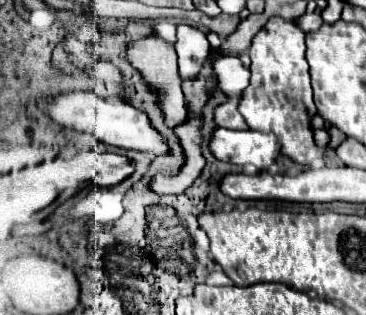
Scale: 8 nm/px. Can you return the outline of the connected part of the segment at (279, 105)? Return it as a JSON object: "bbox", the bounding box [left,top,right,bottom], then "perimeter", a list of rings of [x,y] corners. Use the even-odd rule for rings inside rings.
{"bbox":[239,17,327,165],"perimeter":[[[271,17],[267,25],[253,37],[253,43],[249,47],[249,57],[251,57],[251,83],[247,85],[239,101],[239,113],[245,117],[249,129],[261,131],[261,133],[273,133],[277,137],[281,155],[289,157],[291,161],[299,165],[313,165],[315,161],[325,159],[327,153],[315,143],[313,127],[311,127],[317,107],[313,103],[313,93],[309,83],[309,65],[305,59],[305,33],[293,21]]]}

